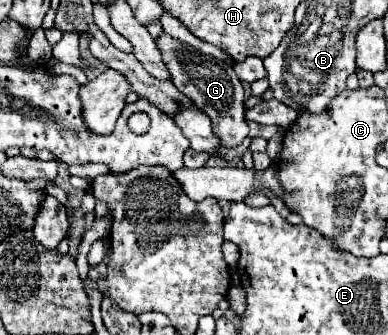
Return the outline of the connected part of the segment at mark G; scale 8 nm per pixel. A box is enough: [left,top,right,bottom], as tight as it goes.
[157,32,249,148]

